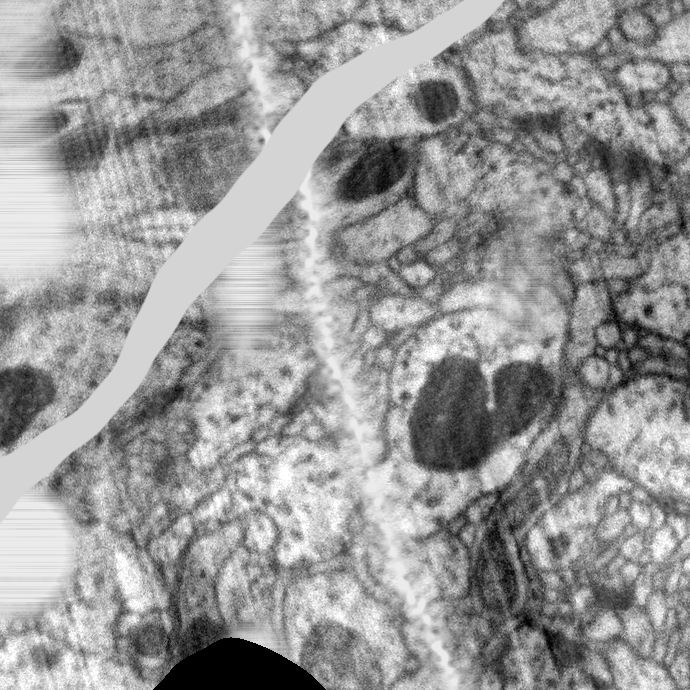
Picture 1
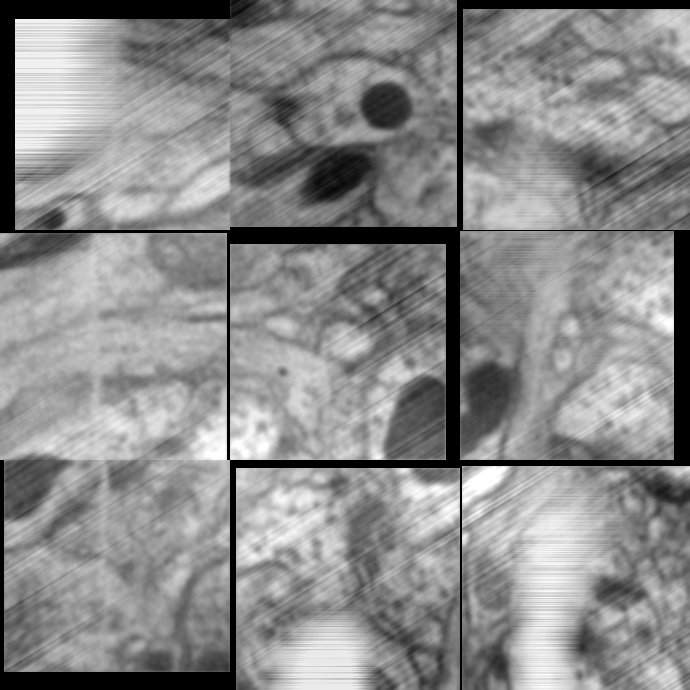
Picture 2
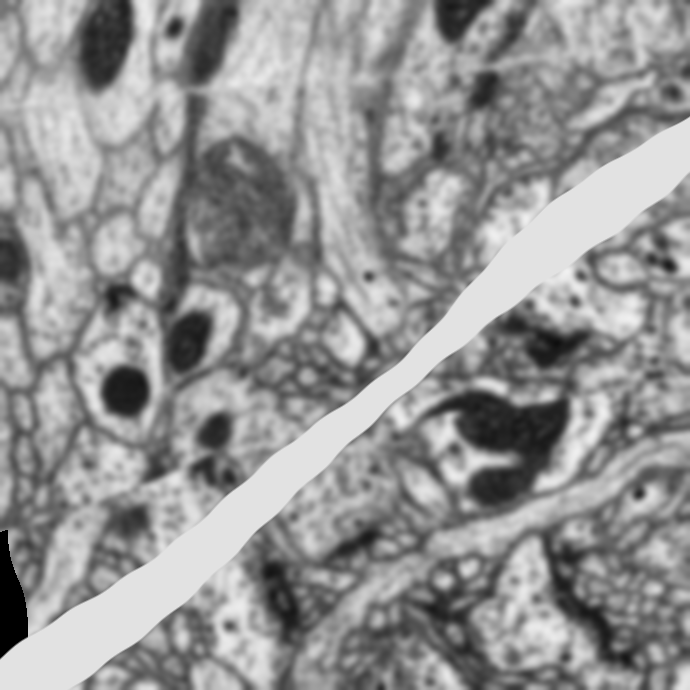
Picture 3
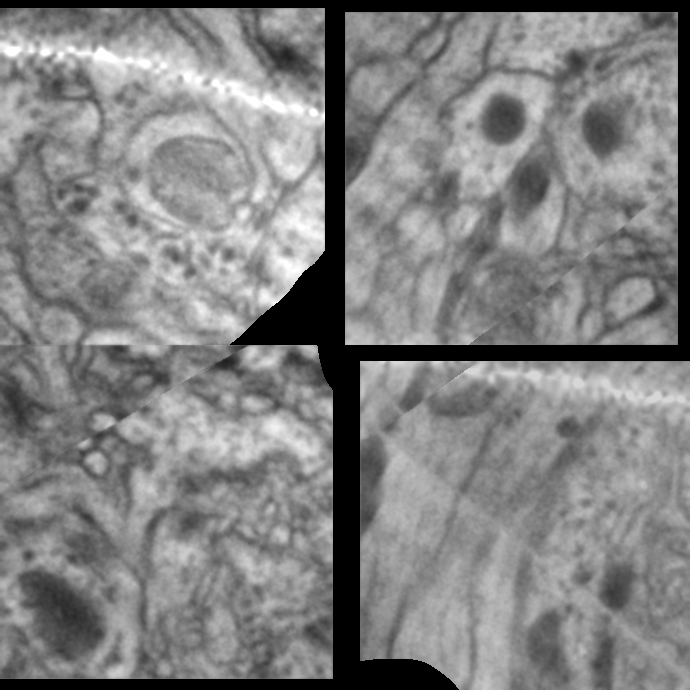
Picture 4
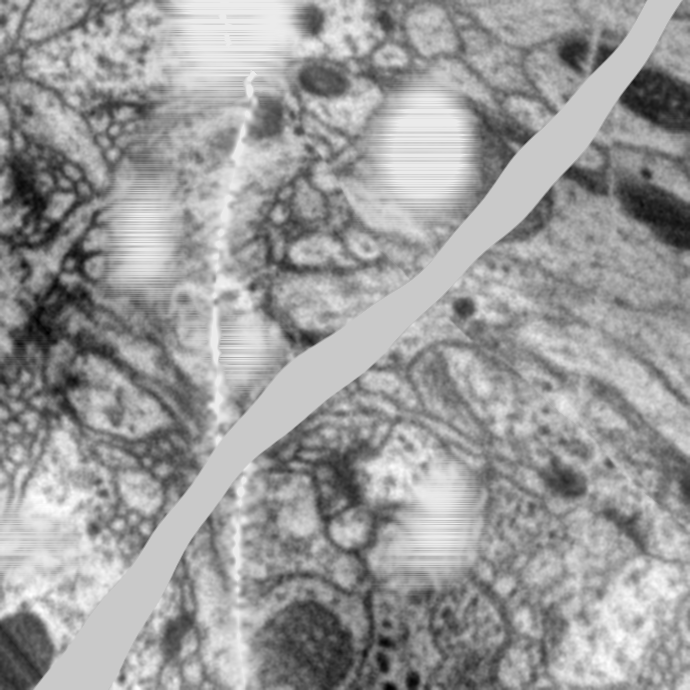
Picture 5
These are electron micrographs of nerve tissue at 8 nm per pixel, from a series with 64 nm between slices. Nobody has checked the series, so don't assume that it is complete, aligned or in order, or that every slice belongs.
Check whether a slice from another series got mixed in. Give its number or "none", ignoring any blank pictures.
none

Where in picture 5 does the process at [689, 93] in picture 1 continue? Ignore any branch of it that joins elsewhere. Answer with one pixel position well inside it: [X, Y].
[52, 11]

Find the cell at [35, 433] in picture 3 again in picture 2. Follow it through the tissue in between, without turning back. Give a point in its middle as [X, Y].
[394, 39]

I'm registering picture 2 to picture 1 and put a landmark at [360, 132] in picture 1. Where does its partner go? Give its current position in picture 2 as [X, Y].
[308, 141]

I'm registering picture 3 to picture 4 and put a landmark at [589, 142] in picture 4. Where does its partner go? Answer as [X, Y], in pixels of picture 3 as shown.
[211, 417]

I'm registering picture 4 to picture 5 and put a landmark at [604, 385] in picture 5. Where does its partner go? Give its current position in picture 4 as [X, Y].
[522, 574]

